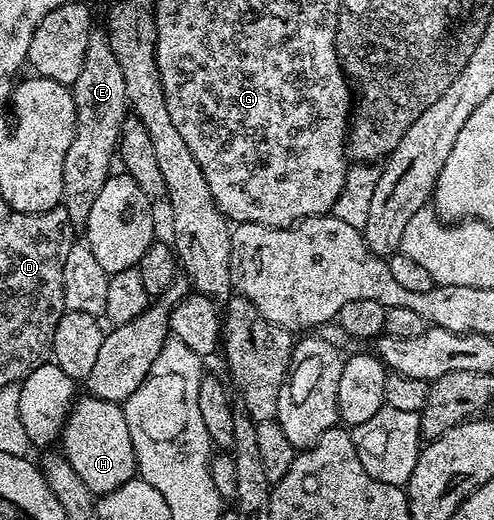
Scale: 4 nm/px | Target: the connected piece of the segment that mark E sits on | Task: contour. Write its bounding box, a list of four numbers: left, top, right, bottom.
[61,33,130,227]

